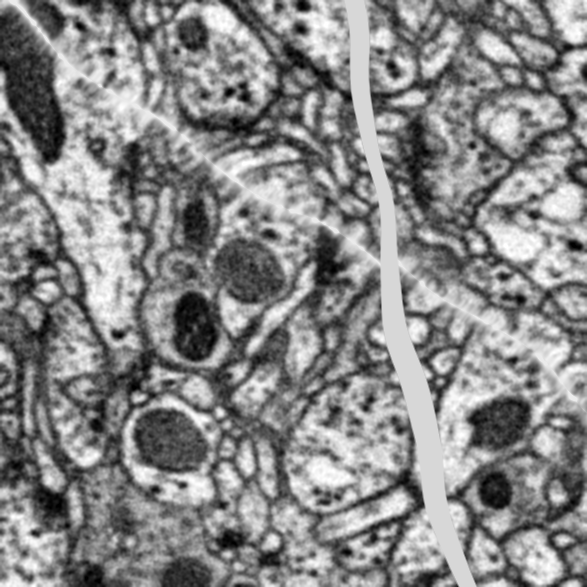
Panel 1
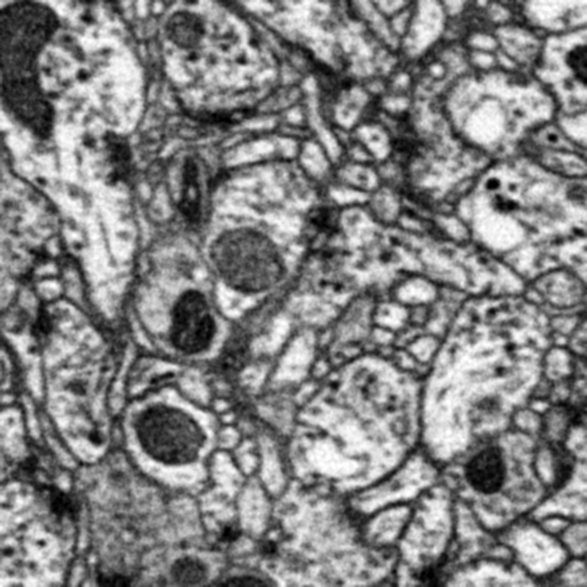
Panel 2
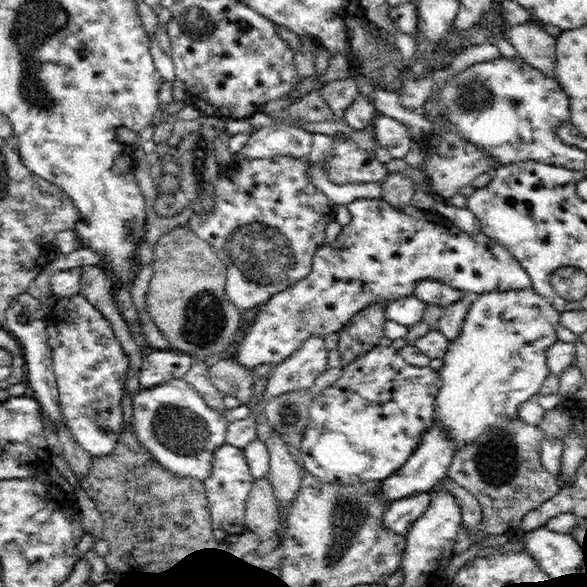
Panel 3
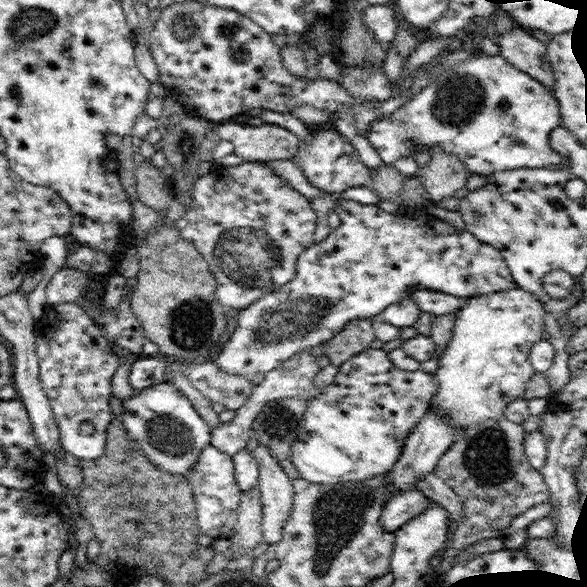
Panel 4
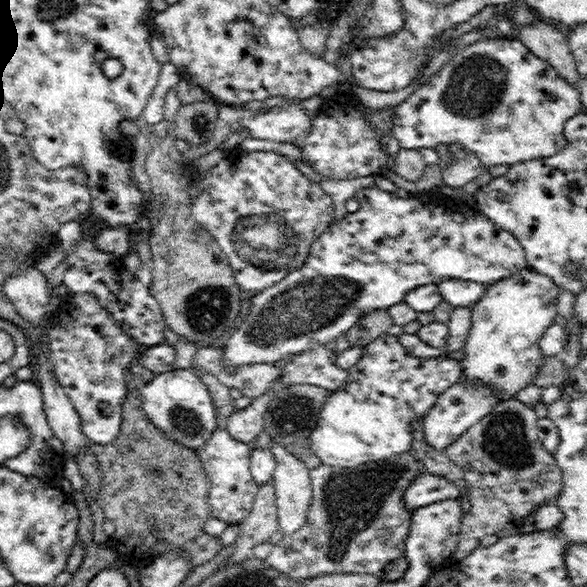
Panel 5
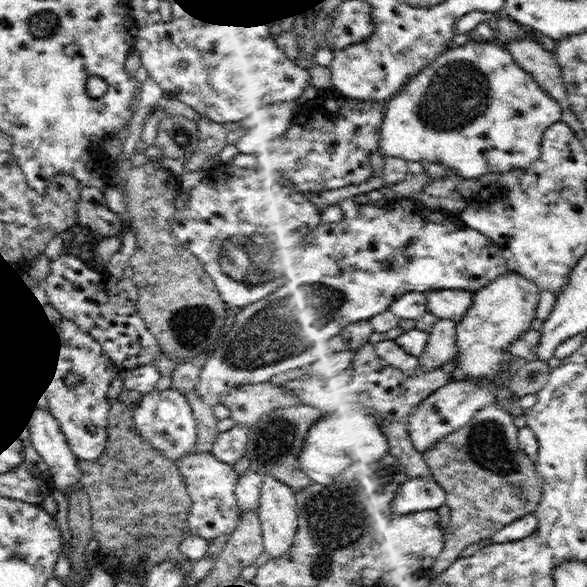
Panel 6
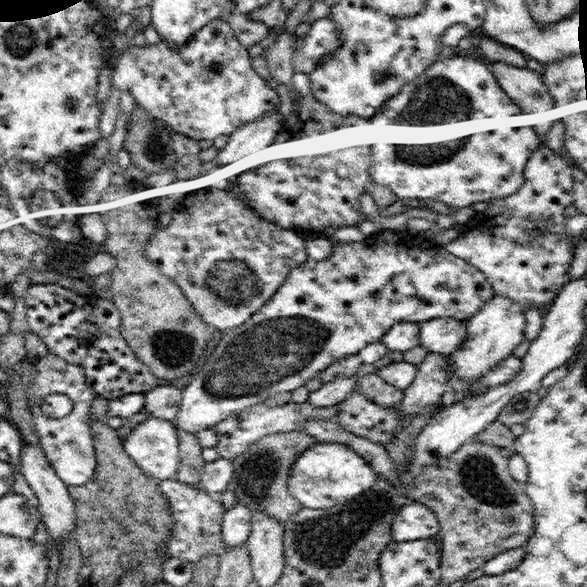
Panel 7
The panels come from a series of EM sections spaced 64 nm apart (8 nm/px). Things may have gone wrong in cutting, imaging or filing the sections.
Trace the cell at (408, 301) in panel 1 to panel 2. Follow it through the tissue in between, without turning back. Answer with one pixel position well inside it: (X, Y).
(412, 290)

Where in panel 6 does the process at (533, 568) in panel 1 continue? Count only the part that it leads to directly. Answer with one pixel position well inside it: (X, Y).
(573, 580)

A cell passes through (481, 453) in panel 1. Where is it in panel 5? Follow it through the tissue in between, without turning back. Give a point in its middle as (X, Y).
(503, 350)

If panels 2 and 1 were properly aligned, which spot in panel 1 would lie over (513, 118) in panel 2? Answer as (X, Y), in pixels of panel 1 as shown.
(532, 128)

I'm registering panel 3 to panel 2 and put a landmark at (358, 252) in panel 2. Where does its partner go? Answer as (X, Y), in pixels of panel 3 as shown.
(369, 248)

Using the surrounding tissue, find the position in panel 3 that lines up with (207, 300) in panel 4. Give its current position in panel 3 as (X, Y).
(218, 295)

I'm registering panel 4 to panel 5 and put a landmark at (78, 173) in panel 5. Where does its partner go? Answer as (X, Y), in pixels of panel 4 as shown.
(61, 187)

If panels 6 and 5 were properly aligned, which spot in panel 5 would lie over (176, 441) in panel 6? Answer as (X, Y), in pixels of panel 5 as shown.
(190, 422)

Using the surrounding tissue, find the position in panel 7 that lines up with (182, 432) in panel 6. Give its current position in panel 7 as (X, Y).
(169, 458)

